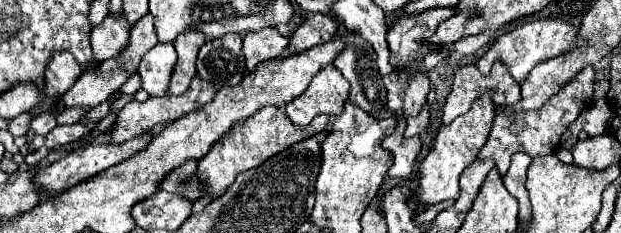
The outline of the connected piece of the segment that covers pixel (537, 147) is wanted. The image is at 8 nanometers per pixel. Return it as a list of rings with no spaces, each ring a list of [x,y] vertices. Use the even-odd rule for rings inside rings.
[[[585,67],[583,73],[579,73],[573,81],[569,81],[555,97],[551,97],[541,109],[537,111],[523,111],[523,113],[511,113],[511,115],[503,115],[499,113],[493,121],[493,129],[489,133],[487,143],[483,145],[483,149],[479,151],[477,159],[491,159],[495,161],[495,167],[501,175],[507,173],[511,155],[517,151],[525,151],[531,157],[543,157],[549,153],[555,153],[559,149],[561,143],[561,135],[567,131],[569,123],[573,123],[579,113],[591,103],[593,99],[593,91],[595,91],[595,69],[593,67]]]

